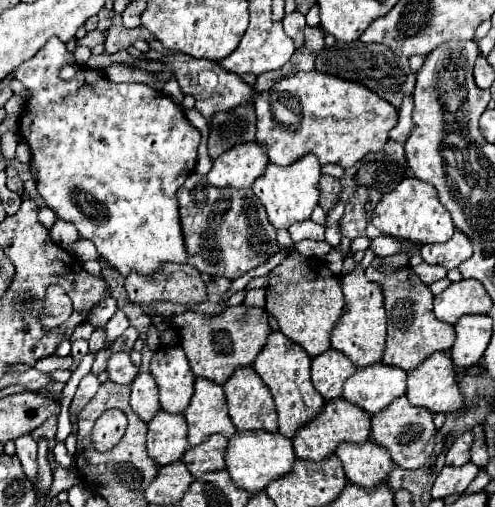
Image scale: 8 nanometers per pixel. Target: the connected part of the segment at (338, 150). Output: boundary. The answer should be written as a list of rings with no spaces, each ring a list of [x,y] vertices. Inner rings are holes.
[[[315,69],[285,77],[271,91],[261,93],[255,101],[255,113],[257,141],[267,147],[269,161],[279,167],[313,153],[321,165],[335,163],[349,169],[365,155],[381,151],[389,131],[397,125],[395,107],[377,97],[377,93]]]

